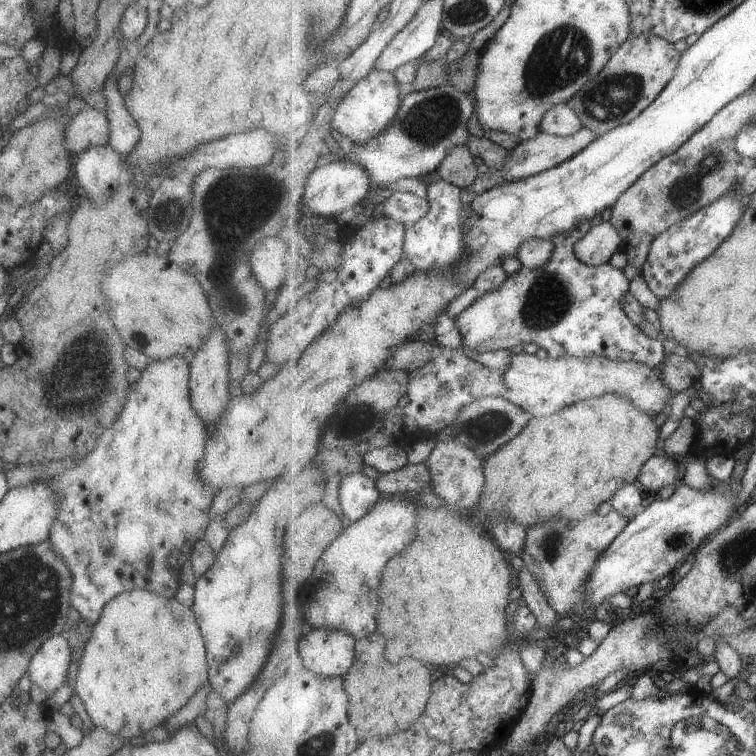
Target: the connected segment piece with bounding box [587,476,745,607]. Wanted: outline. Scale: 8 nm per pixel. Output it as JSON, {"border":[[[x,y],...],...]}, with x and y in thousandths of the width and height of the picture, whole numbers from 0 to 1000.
{"border":[[[970,630],[937,647],[923,648],[902,639],[885,660],[868,661],[853,676],[845,677],[794,737],[776,771],[776,799],[791,803],[811,786],[888,761],[921,733],[931,714],[980,683],[985,671],[978,672],[974,664],[979,646],[980,635],[971,635]]]}

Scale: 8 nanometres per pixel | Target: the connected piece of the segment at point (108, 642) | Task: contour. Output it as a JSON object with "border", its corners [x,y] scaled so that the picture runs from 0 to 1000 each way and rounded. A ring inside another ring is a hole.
{"border":[[[177,779],[163,783],[139,799],[130,823],[123,831],[122,844],[114,851],[110,862],[111,868],[108,868],[108,878],[106,878],[99,905],[99,918],[110,927],[115,943],[127,962],[136,963],[165,980],[185,972],[196,975],[202,963],[217,960],[220,952],[231,942],[235,942],[238,937],[246,934],[249,926],[262,915],[270,902],[272,902],[272,898],[276,897],[274,860],[262,821],[259,820],[259,813],[254,810],[253,804],[243,802],[243,799],[233,791],[220,791],[190,779]]]}

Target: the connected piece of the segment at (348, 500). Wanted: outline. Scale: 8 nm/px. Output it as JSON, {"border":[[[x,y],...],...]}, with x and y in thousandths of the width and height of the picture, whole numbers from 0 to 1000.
{"border":[[[484,627],[460,628],[448,646],[450,661],[459,689],[468,692],[481,685],[500,667],[507,651],[500,646],[496,632]]]}

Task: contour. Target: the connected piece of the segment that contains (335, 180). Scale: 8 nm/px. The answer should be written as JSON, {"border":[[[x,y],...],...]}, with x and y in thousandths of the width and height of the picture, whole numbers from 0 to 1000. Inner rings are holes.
{"border":[[[438,214],[421,220],[409,234],[406,253],[402,258],[403,270],[429,290],[429,287],[455,287],[462,275],[478,269],[493,246],[489,246],[489,226],[479,218],[463,214]],[[485,226],[485,228],[484,228]]]}

